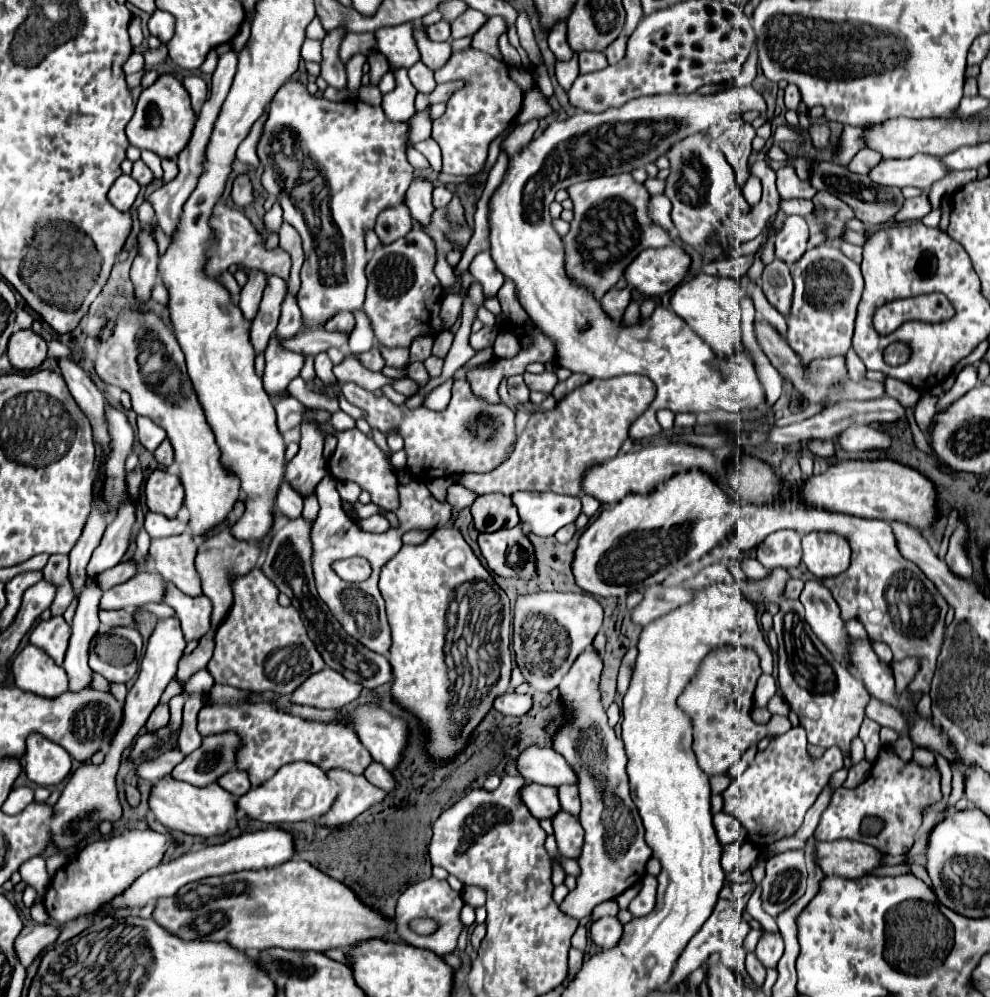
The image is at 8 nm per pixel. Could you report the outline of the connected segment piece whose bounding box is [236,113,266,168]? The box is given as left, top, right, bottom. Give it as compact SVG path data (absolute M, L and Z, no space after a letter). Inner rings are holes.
M266 113L260 117L260 121L252 127L252 131L250 131L250 135L246 137L246 141L238 147L238 153L236 153L236 157L238 157L238 161L242 161L242 163L246 163L246 165L252 165L252 167L258 167L259 158L257 155L257 145L258 139L260 139L260 133L262 133L262 123L264 123L264 119L266 119Z

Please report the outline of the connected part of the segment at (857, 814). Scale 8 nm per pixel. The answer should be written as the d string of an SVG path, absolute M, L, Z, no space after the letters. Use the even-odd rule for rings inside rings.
M884 745L870 769L866 781L862 781L854 789L838 787L828 809L822 813L820 825L814 831L818 841L836 841L836 839L854 839L868 845L878 847L886 855L904 855L912 849L916 831L922 825L924 809L938 803L942 799L940 787L940 771L936 765L924 767L914 759L904 761L896 755L890 745ZM866 817L880 817L884 821L884 829L874 837L862 837L860 827Z

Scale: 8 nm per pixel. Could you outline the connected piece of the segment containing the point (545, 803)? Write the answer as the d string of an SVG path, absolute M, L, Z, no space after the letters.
M526 783L520 791L520 799L536 819L552 819L552 815L560 811L558 791L554 787Z

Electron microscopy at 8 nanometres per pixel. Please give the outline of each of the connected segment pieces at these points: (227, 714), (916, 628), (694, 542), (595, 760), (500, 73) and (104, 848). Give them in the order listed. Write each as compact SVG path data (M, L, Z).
M214 685L208 693L208 703L198 713L198 731L206 735L234 731L242 745L236 749L236 769L248 773L252 787L272 779L276 771L294 761L308 761L324 771L344 769L352 775L362 775L372 763L370 751L362 745L352 725L336 721L306 721L274 707L274 699L260 695L252 699L250 691L230 685Z
M798 501L766 507L744 505L742 511L744 517L734 527L732 537L728 541L740 551L756 547L758 543L762 543L762 539L780 529L794 529L800 535L806 535L810 531L836 531L844 535L852 547L850 567L836 577L820 581L832 591L836 603L840 605L844 621L860 619L872 641L882 641L892 647L894 661L902 661L906 657L916 657L920 661L920 667L914 679L908 683L906 691L910 695L926 695L930 691L932 675L936 671L936 659L944 643L948 603L942 593L934 587L934 583L920 571L920 567L902 557L890 523L830 513L822 509L808 509Z
M702 471L680 473L650 495L624 497L614 507L600 511L600 515L580 535L572 561L576 585L582 591L600 597L626 597L632 591L644 591L650 585L658 585L674 571L702 559L710 549L722 543L738 521L738 509L740 503L734 501L732 495L714 483L708 475L702 475Z
M588 647L560 683L560 705L564 709L566 723L562 723L552 735L554 751L558 751L570 767L574 767L578 777L582 801L580 823L586 831L578 857L580 875L576 877L576 889L572 889L560 903L560 909L574 919L588 917L598 903L618 897L636 881L640 883L646 875L646 863L652 857L652 851L644 841L644 825L638 815L638 807L630 795L624 743L616 737L614 727L608 725L598 689L600 673L600 655Z
M478 49L452 53L446 67L434 73L434 79L436 83L458 79L466 81L466 85L454 91L454 95L448 99L446 113L432 125L432 137L442 149L442 171L450 175L476 175L484 167L490 143L508 131L514 117L520 113L524 93L510 77L504 61L498 61Z
M150 829L114 831L110 837L102 837L100 841L86 845L78 855L78 863L64 865L50 881L44 897L44 907L48 915L58 923L68 923L78 915L96 911L100 905L118 895L118 891L130 887L130 883L138 875L142 875L150 867L160 865L164 851L166 851L166 837Z

